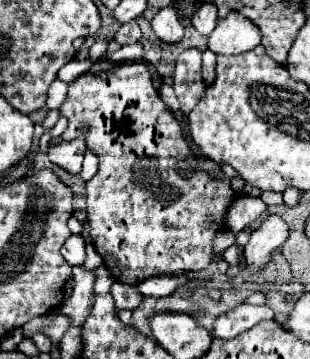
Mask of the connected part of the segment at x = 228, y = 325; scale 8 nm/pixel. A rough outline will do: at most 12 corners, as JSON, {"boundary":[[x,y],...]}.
{"boundary":[[241,305],[213,321],[213,337],[233,339],[273,319],[269,307]]}

